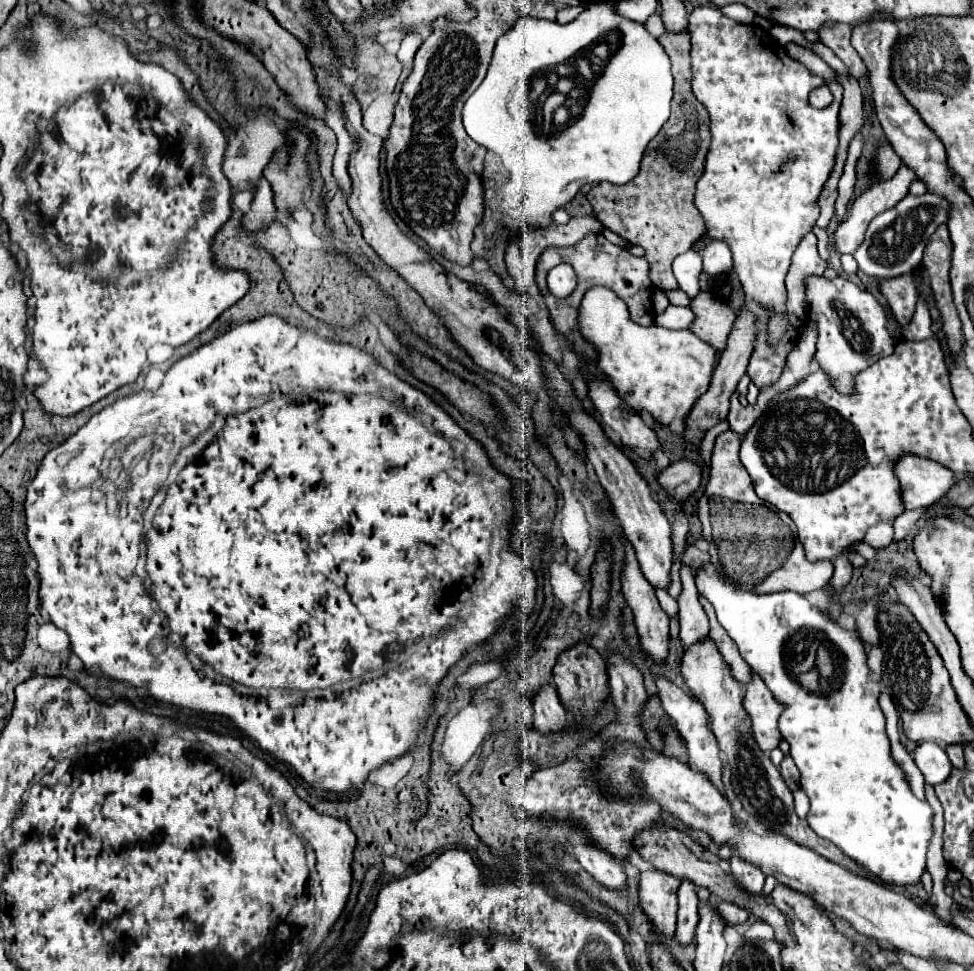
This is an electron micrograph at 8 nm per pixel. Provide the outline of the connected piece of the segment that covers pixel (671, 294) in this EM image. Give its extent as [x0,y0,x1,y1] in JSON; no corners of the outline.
[665,289,689,307]

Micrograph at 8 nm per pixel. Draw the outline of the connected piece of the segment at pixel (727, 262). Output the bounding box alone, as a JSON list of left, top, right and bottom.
[701,237,731,275]

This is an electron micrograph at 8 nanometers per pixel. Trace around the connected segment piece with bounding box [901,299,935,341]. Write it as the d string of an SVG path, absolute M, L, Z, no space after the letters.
M919 299L917 303L917 311L911 319L911 323L901 327L903 339L911 339L911 341L919 341L919 339L927 339L927 337L935 337L931 331L931 315L929 315L929 307L925 305L923 299Z

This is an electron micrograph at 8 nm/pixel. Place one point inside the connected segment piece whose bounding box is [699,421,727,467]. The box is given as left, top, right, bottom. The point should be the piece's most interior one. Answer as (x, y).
(706, 447)

